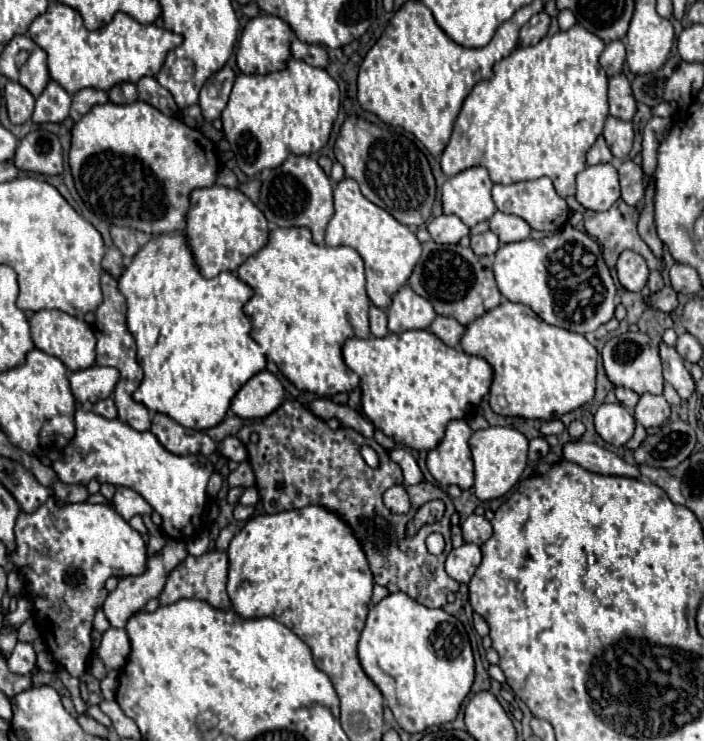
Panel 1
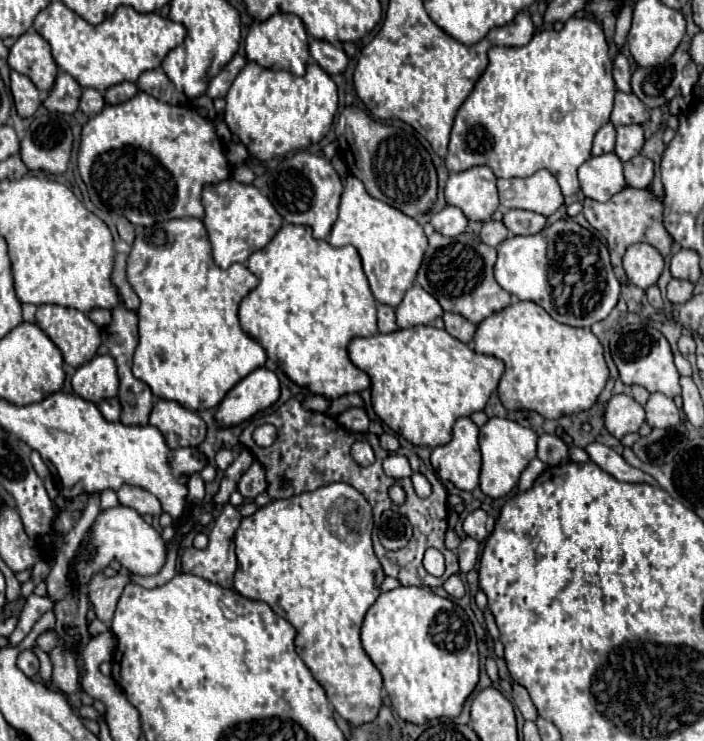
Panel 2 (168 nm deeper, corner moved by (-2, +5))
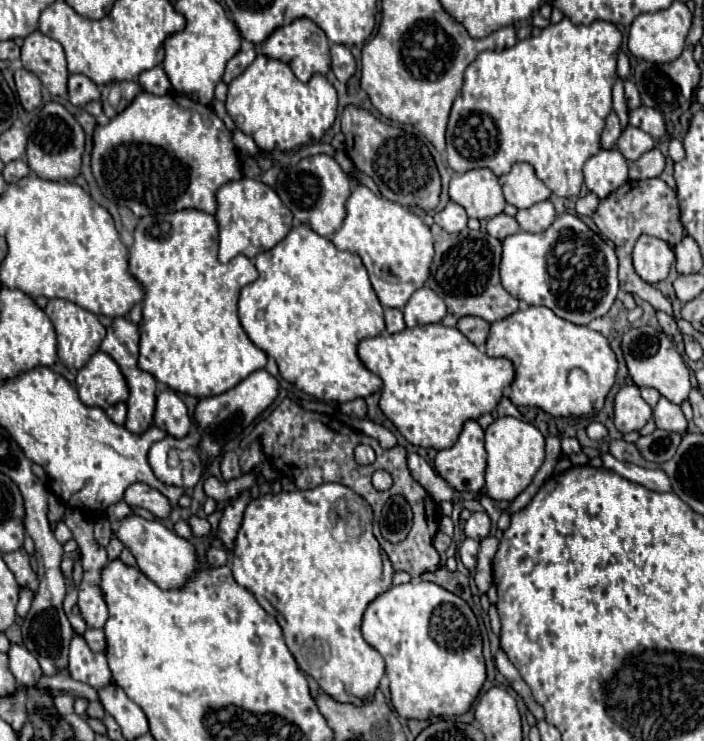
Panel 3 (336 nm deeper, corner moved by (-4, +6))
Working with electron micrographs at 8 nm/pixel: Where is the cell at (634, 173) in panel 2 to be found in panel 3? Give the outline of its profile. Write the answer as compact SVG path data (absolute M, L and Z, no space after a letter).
M652 148L644 156L640 156L636 162L630 164L630 180L646 180L646 178L658 178L664 170L666 158L658 148Z

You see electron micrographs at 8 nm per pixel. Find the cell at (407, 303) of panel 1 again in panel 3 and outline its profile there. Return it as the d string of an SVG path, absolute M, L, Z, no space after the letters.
M422 286L420 290L416 290L404 312L404 322L408 328L420 326L420 324L432 324L432 322L442 322L442 318L446 316L446 304L444 300L432 292L428 286Z

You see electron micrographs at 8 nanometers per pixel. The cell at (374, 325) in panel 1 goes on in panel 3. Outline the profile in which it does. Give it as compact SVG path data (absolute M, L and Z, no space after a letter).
M384 308L384 320L386 320L386 330L390 334L396 334L406 328L404 318L402 318L402 310L398 310L398 308Z

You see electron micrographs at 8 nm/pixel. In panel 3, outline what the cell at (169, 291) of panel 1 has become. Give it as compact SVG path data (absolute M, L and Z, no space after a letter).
M182 210L182 212L154 214L154 216L140 218L140 222L134 230L134 246L130 248L130 274L144 288L144 302L142 302L144 308L142 308L142 324L140 324L140 358L138 358L138 368L140 370L152 374L158 382L166 384L174 392L188 394L188 396L194 396L194 398L208 398L208 396L218 396L218 394L234 388L248 374L266 366L266 354L258 346L252 344L252 340L246 336L246 332L244 332L244 328L240 326L240 320L238 320L238 296L240 296L240 290L246 284L250 284L258 278L256 266L246 256L236 256L228 264L222 264L218 260L218 226L216 226L216 218L212 214L206 214L206 212L200 212L200 210Z

